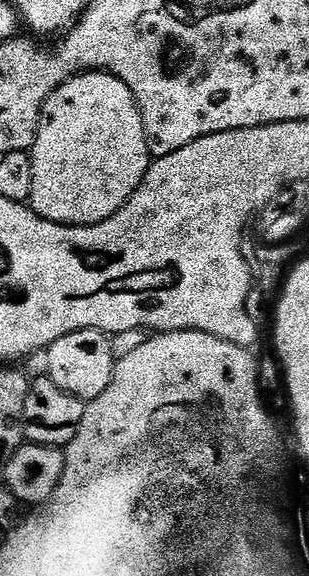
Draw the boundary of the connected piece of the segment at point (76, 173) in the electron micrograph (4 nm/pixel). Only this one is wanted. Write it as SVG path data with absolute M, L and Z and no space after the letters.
M86 69L81 73L75 73L69 79L63 80L47 95L46 100L42 103L42 111L38 114L38 128L34 134L34 143L28 150L32 161L32 193L28 200L29 206L37 211L42 218L55 219L62 223L89 219L97 221L106 219L107 216L114 214L126 203L130 194L142 184L142 179L146 176L146 170L150 168L152 162L152 144L146 137L142 110L138 108L132 89L128 89L128 85L124 85L124 81L120 77L99 69Z

